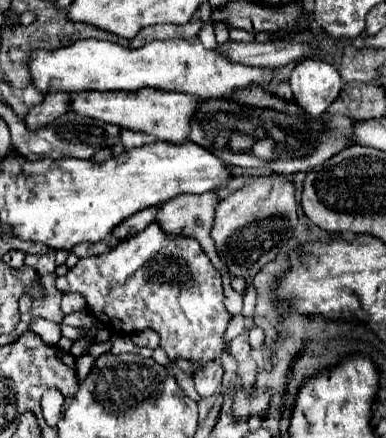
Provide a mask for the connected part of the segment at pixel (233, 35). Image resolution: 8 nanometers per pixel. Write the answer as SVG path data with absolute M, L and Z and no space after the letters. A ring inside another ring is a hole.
M226 23L225 25L229 30L229 40L236 42L253 42L255 40L254 34L237 28L232 28L232 26Z

